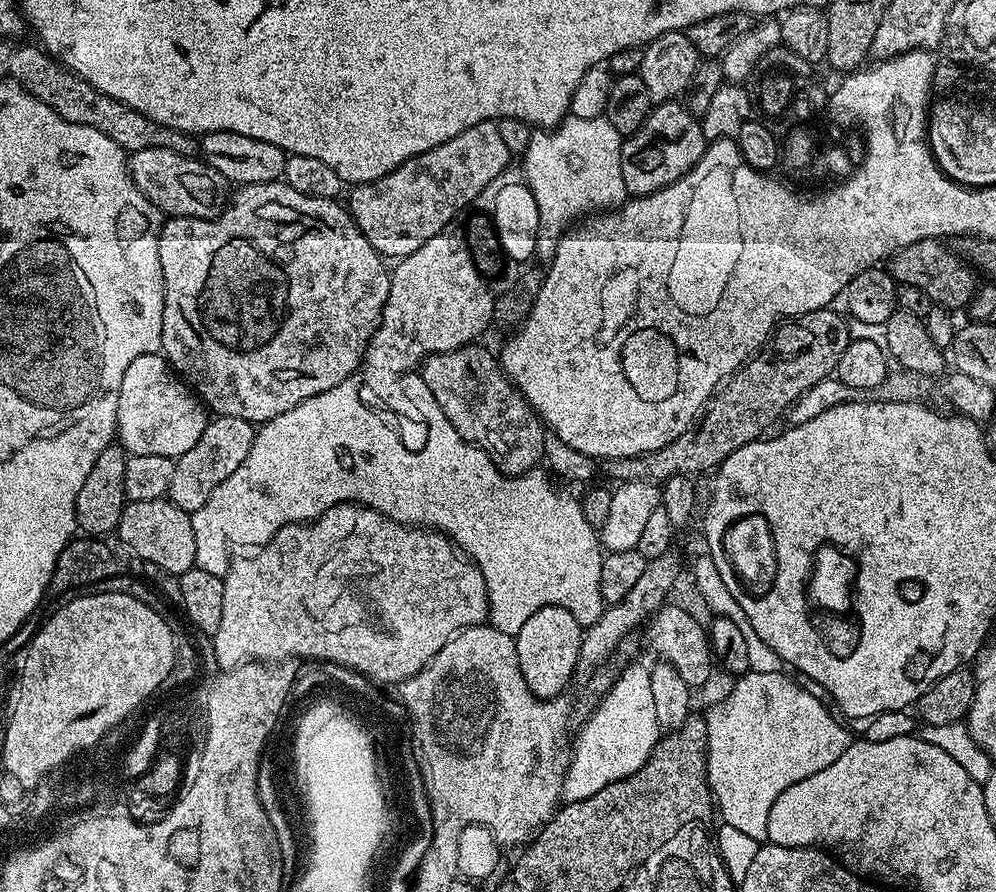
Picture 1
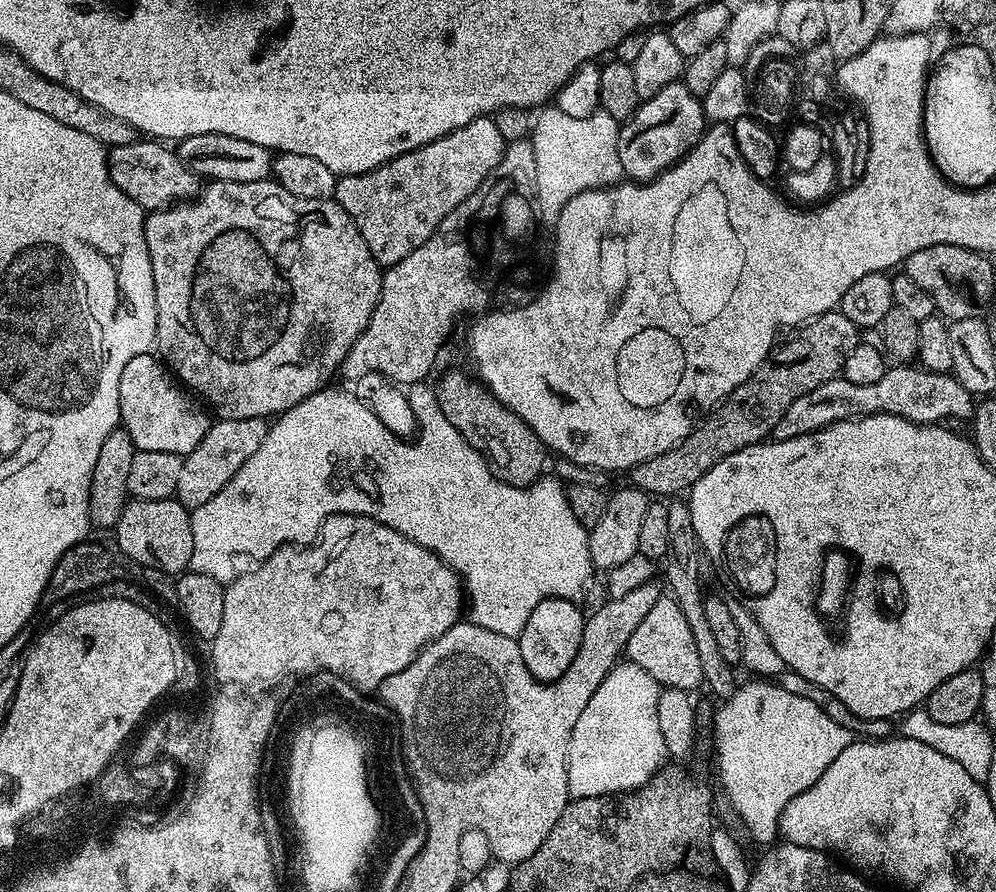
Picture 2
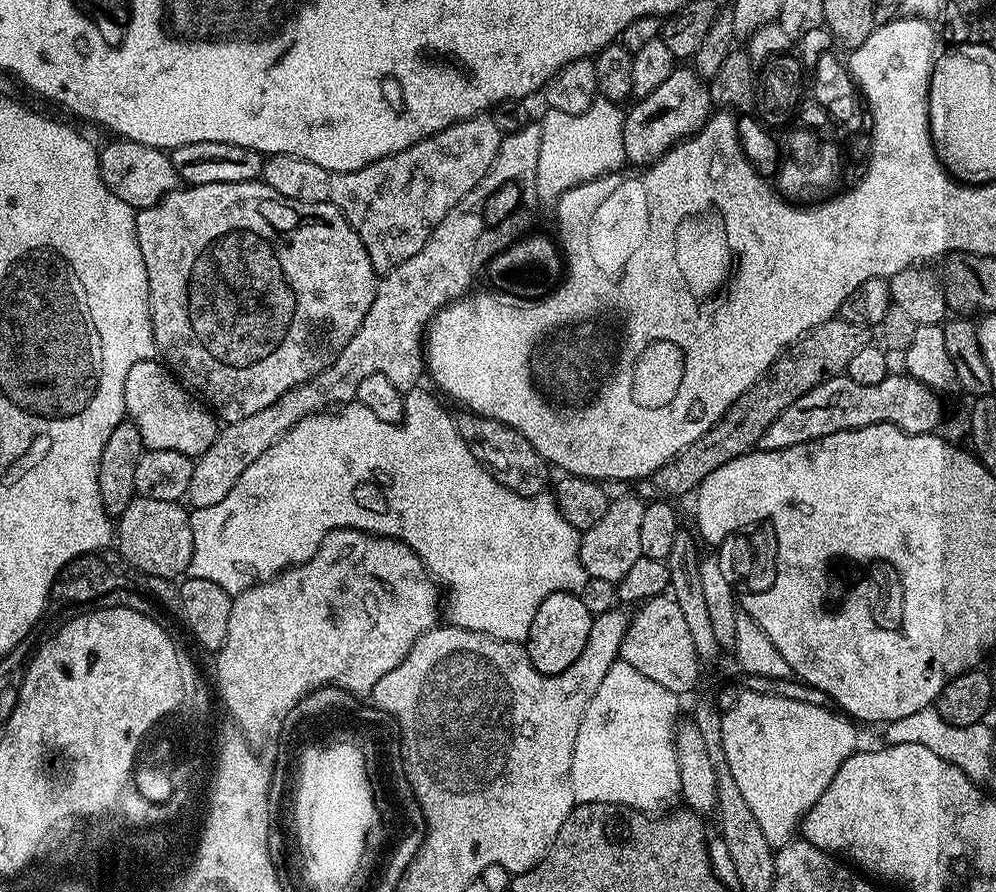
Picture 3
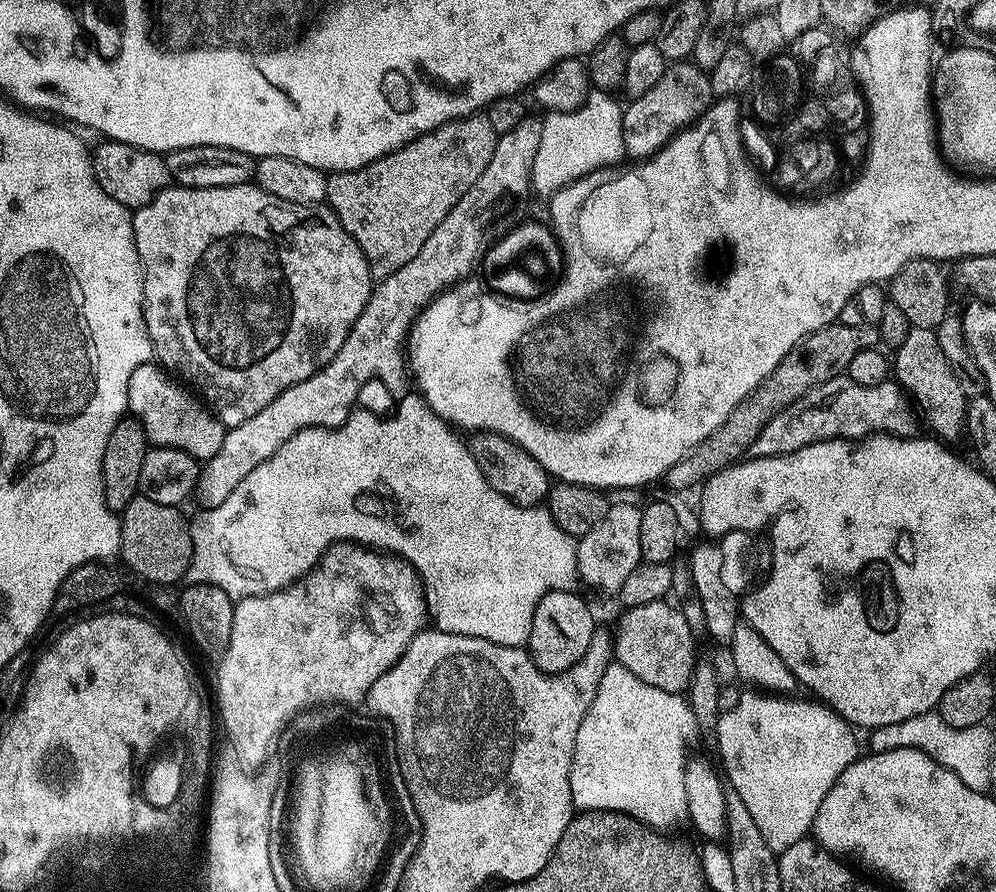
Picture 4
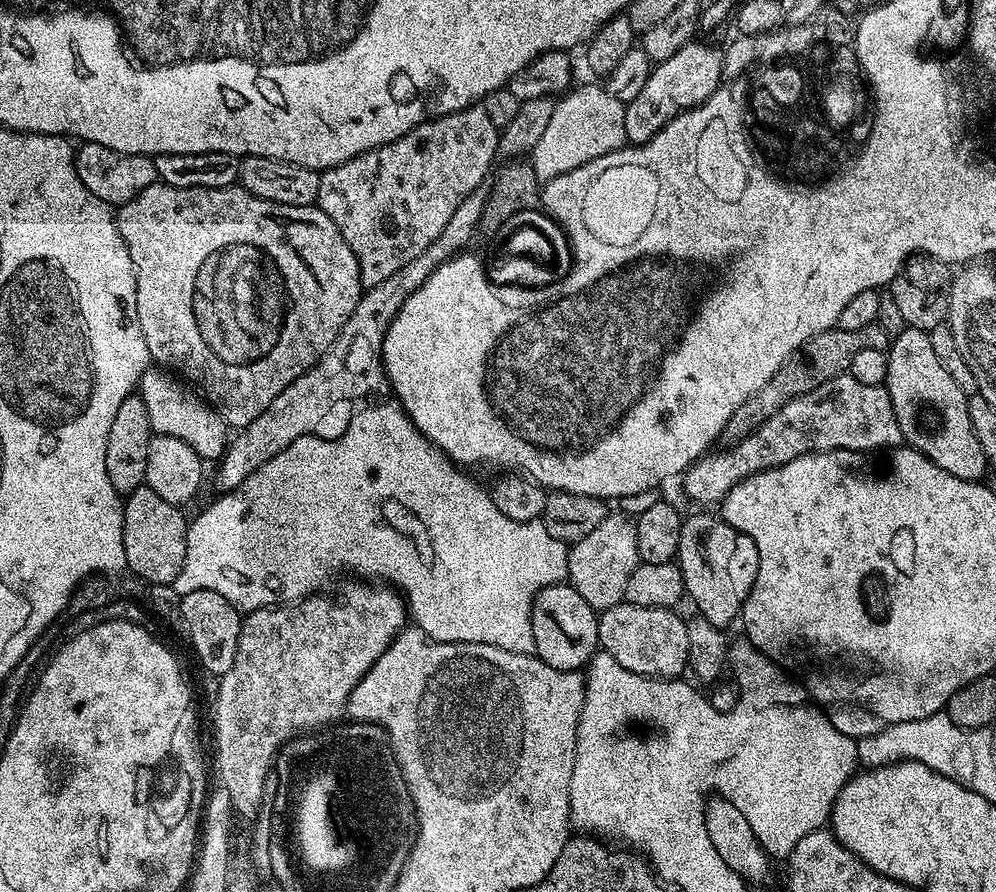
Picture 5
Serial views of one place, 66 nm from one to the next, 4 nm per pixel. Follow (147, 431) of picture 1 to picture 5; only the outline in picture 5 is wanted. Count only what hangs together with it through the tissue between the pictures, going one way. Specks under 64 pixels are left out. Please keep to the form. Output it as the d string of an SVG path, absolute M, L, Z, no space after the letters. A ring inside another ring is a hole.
M150 366L140 377L138 394L146 404L153 433L180 438L208 462L224 455L230 442L228 424L216 409L167 369Z

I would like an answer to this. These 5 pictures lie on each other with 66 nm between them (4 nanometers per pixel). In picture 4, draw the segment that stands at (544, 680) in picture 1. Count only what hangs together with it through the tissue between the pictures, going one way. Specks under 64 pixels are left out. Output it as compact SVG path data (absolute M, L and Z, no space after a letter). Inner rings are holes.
M553 590L536 604L526 651L544 672L555 674L570 670L570 666L586 654L586 646L590 646L590 638L594 638L598 630L587 602L578 593L576 590Z

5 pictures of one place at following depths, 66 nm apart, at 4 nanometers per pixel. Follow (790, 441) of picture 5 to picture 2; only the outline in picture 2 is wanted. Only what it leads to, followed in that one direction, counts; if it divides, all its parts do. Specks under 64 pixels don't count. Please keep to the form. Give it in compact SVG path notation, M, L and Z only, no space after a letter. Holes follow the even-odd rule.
M919 366L892 367L882 374L882 378L878 378L878 382L870 382L867 386L837 378L818 386L818 390L810 390L810 394L802 394L802 398L798 398L798 402L790 402L790 410L778 418L778 426L774 426L772 436L777 440L798 438L843 420L859 420L861 416L873 416L879 412L901 416L915 424L971 421L977 401L955 376L947 372L929 372L927 368Z

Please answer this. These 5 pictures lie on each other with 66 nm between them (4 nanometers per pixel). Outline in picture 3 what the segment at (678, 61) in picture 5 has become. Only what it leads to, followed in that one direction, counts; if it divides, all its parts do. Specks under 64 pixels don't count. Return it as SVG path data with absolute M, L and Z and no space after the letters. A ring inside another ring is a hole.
M676 66L673 67L670 78L658 86L658 90L650 90L650 94L639 97L632 109L627 109L624 118L624 129L622 130L622 142L624 143L624 159L629 165L651 166L671 152L675 144L679 144L693 136L697 130L707 122L708 117L714 111L712 95L708 92L708 84L705 77L699 76L695 67Z

